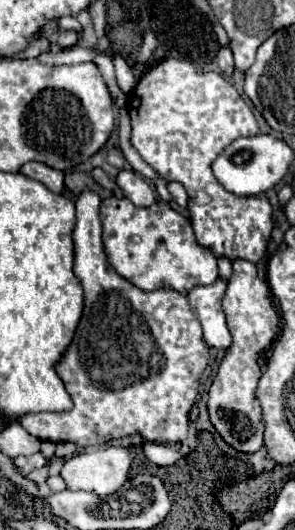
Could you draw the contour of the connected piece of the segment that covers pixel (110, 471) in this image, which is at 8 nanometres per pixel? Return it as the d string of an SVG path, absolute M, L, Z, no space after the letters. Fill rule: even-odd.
M100 443L95 447L88 447L84 452L66 459L60 475L68 483L68 489L82 489L82 491L92 491L100 497L112 495L120 485L128 481L128 471L132 465L130 451L126 447L116 447L109 443Z

